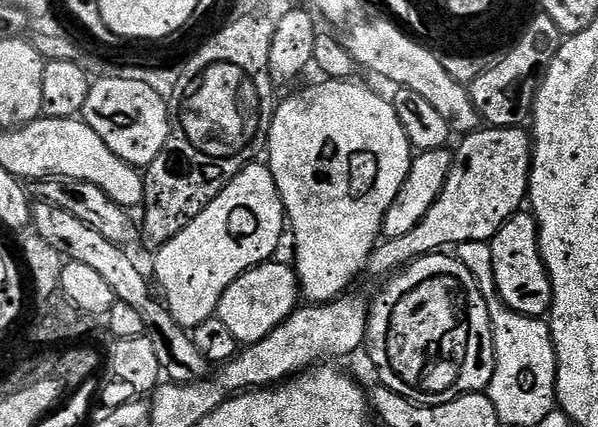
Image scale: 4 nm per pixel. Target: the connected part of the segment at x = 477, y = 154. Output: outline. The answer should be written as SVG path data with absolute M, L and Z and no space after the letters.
M493 126L491 128L481 128L473 132L473 134L465 134L459 139L460 147L455 147L452 155L452 167L446 176L446 184L442 188L442 192L438 196L438 200L430 208L430 212L426 212L426 216L422 216L422 220L418 220L418 224L406 236L394 236L393 238L384 238L377 242L376 247L372 250L372 255L368 257L366 267L367 273L373 274L374 277L380 278L383 274L387 276L395 275L404 269L408 263L413 262L416 258L422 258L425 254L435 254L443 251L447 242L451 244L459 244L462 242L486 242L491 243L493 236L498 232L498 228L502 228L502 224L506 224L506 220L510 220L510 216L514 216L525 205L528 197L528 181L530 180L530 168L532 167L532 135L527 129L519 126Z

